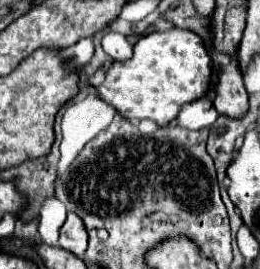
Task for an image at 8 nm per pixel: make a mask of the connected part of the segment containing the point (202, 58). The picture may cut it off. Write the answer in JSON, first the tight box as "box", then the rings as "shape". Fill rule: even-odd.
{"box":[98,28,210,126],"shape":[[[170,28],[140,38],[134,44],[132,58],[126,62],[114,62],[106,72],[106,80],[98,86],[98,94],[132,122],[148,118],[158,126],[168,126],[176,120],[184,104],[208,96],[210,82],[210,54],[202,38],[190,30]]]}

